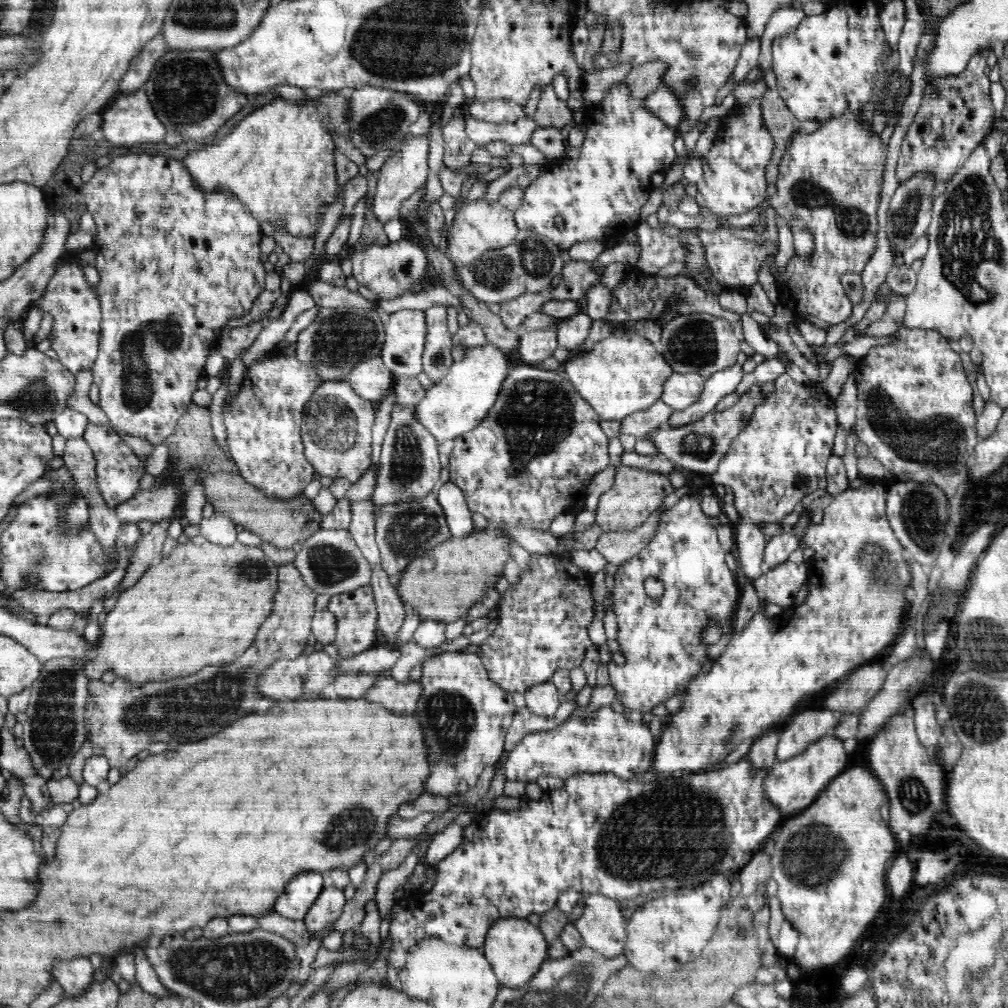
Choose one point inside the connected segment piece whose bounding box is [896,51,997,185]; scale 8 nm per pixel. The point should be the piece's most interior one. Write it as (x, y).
(956, 114)

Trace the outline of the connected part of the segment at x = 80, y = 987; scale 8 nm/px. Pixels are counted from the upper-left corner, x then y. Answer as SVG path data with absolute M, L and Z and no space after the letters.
M78 956L76 960L70 960L70 962L56 960L52 964L53 982L60 984L71 996L84 994L94 984L92 983L93 974L94 968L92 968L90 960L84 956Z

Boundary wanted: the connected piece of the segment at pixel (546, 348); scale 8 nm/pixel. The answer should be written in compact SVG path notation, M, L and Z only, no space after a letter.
M554 323L543 331L531 331L526 329L521 332L520 346L516 352L515 363L532 365L534 362L541 364L549 356L553 356L554 350L558 348L558 337L556 330L559 325Z

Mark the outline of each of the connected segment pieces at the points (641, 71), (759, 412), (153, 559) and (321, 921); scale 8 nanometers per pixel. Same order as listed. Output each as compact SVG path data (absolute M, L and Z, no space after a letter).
M648 61L634 67L625 80L630 95L644 99L662 84L662 74L668 70L664 61Z
M788 373L780 374L780 376L774 380L774 385L776 386L776 391L768 394L768 396L766 396L767 400L762 402L762 404L758 404L758 407L754 409L754 412L752 412L752 420L748 420L748 426L744 426L744 430L742 430L742 432L732 440L732 448L730 448L730 450L728 450L728 454L720 460L718 470L711 475L710 480L712 488L717 484L723 484L724 486L732 488L734 495L734 508L736 512L736 519L731 522L731 525L733 526L733 540L735 542L735 549L733 552L735 553L740 570L742 570L746 577L751 580L758 578L762 574L760 566L762 566L767 539L761 531L761 524L779 522L786 514L793 512L793 507L796 506L804 496L808 496L808 494L812 494L812 492L816 492L816 490L827 488L827 460L835 450L836 444L834 438L836 434L836 426L839 424L837 421L836 400L830 398L830 396L828 396L820 386L816 386L816 384L795 382Z
M168 517L153 523L152 530L148 534L144 534L137 542L134 558L132 558L130 566L126 568L126 574L120 580L116 590L119 586L122 586L122 592L128 590L149 566L156 565L163 560L161 550L166 538L168 538L168 527L173 518Z
M327 881L304 918L310 935L315 935L336 922L346 901L343 890Z

